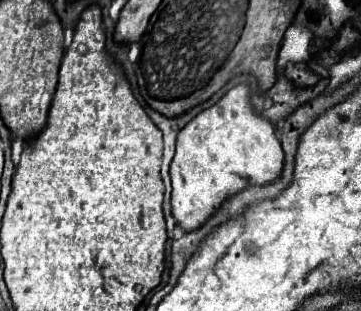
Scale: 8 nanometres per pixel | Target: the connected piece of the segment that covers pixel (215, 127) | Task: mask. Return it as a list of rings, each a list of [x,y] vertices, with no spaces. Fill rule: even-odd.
[[[237,85],[233,87],[215,107],[199,113],[189,125],[185,125],[179,131],[177,137],[177,151],[171,163],[171,183],[173,183],[173,193],[171,193],[171,213],[177,221],[177,225],[183,231],[195,231],[201,227],[209,217],[213,217],[221,205],[231,197],[237,195],[239,191],[251,187],[251,185],[269,185],[281,177],[283,171],[283,149],[279,139],[275,137],[275,127],[263,119],[259,113],[253,111],[249,103],[249,89],[247,85]],[[237,179],[243,179],[243,187],[235,187]]]

